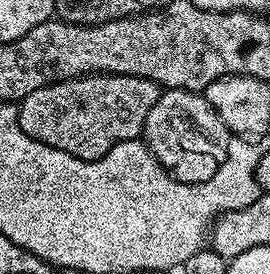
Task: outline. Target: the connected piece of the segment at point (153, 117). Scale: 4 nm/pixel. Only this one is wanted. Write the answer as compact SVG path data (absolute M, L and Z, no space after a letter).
M166 89L159 94L156 105L152 105L152 113L148 113L144 132L144 142L148 150L158 159L159 165L171 172L181 183L208 181L226 160L226 150L231 138L230 131L224 125L224 121L220 121L216 109L208 105L205 94L181 89Z

